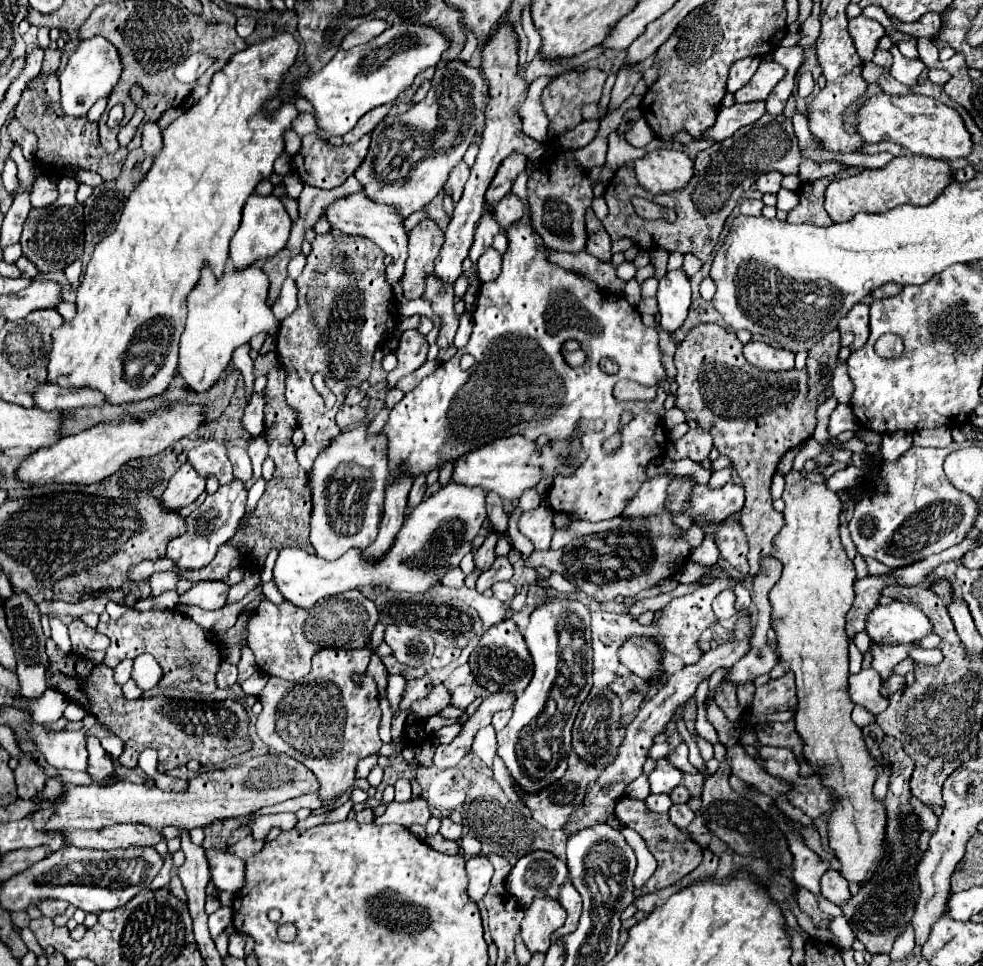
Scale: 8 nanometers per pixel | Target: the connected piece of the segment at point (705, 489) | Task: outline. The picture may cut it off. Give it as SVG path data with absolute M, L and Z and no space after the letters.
M728 482L722 488L710 488L708 484L694 484L688 506L682 514L688 514L694 522L706 520L712 524L722 522L728 514L744 506L744 488Z

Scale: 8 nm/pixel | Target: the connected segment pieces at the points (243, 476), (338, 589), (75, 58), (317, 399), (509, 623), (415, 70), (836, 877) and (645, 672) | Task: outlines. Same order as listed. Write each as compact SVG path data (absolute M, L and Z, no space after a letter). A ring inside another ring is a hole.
M224 440L226 444L226 450L228 450L228 458L234 466L234 478L240 478L240 480L250 480L252 478L252 464L250 464L250 456L246 454L246 450L238 444L238 442L232 442L232 440Z
M448 482L442 486L436 494L422 500L416 508L412 508L410 514L404 516L402 528L396 534L390 550L376 560L364 558L364 550L352 548L346 554L342 554L338 560L328 562L324 558L312 556L300 548L284 548L274 564L274 580L284 594L284 598L296 606L312 608L318 600L330 598L348 590L356 590L362 586L380 586L388 588L392 592L410 592L410 594L426 594L430 586L438 584L442 580L442 574L446 566L460 566L460 560L464 554L470 552L472 540L478 536L482 524L488 520L486 516L486 502L484 502L484 490L470 488L464 484ZM448 520L462 520L464 522L464 548L454 550L450 556L442 556L434 568L424 568L428 564L428 542L434 538L434 532Z
M94 36L82 40L78 50L68 58L68 66L60 72L60 92L62 92L62 110L68 116L86 116L88 110L100 100L108 98L110 92L116 88L122 76L122 60L120 52L114 44L110 44L102 36Z
M338 230L318 234L296 286L298 310L280 322L276 352L286 372L286 402L296 412L298 426L304 432L304 444L296 450L296 456L308 472L322 444L338 436L340 428L334 416L348 390L368 380L374 352L396 330L398 312L386 278L384 252L364 236L348 236ZM316 372L324 374L326 386L336 394L334 408L326 408L324 398L312 386Z
M512 618L500 620L498 624L490 626L474 652L470 654L470 668L480 686L484 686L490 694L496 692L512 692L512 694L522 694L526 690L526 684L532 680L532 656L528 652L528 646ZM480 646L480 648L478 648Z
M394 24L368 44L340 50L320 72L308 72L298 80L296 96L304 96L316 108L316 124L320 136L342 136L376 106L392 104L400 92L412 86L414 78L436 66L450 48L450 40L436 26L428 24Z
M828 870L822 876L820 884L822 884L822 894L834 904L846 904L852 898L850 888L848 888L848 880L836 870Z
M632 636L618 648L620 662L636 676L650 680L650 676L662 676L662 656L656 642L646 636Z

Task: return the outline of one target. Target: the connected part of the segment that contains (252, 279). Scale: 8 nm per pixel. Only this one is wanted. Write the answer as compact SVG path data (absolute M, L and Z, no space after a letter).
M206 264L200 272L196 288L188 296L188 320L180 338L178 376L196 392L208 390L228 368L232 352L250 342L258 332L276 334L278 320L268 304L270 280L260 266L248 266L242 270L228 268L220 278L214 276Z

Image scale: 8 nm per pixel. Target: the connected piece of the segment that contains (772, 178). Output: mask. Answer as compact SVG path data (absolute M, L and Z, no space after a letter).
M768 172L768 174L762 174L756 180L756 188L762 194L776 194L780 190L780 182L782 182L782 174L780 172Z

